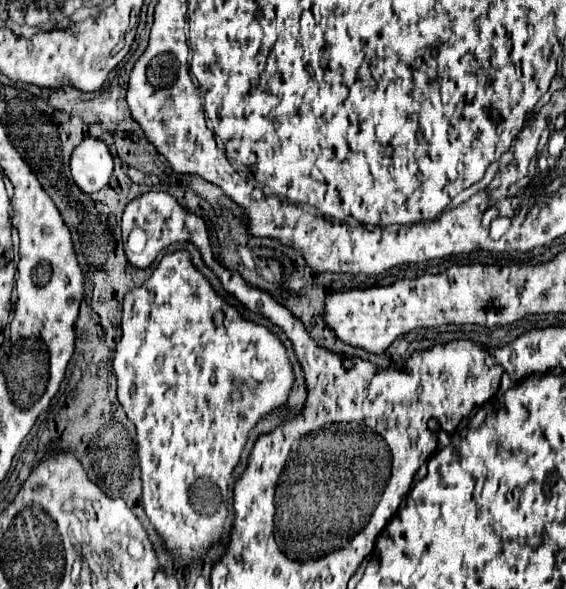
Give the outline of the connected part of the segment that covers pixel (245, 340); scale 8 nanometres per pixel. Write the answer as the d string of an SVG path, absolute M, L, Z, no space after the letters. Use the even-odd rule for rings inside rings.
M187 252L165 254L145 284L125 296L121 338L115 344L117 400L137 428L143 508L179 564L203 556L211 542L221 538L227 510L219 506L227 498L227 480L239 462L249 432L273 408L285 404L293 386L291 362L279 338L265 326L243 322L239 316L229 316L231 324L213 324L213 314L223 306L223 298L195 270ZM213 490L221 496L209 496Z

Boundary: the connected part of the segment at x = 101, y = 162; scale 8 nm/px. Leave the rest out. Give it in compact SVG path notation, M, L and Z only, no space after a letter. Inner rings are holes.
M85 138L71 154L69 168L81 192L93 194L101 190L113 174L113 156L105 142Z

